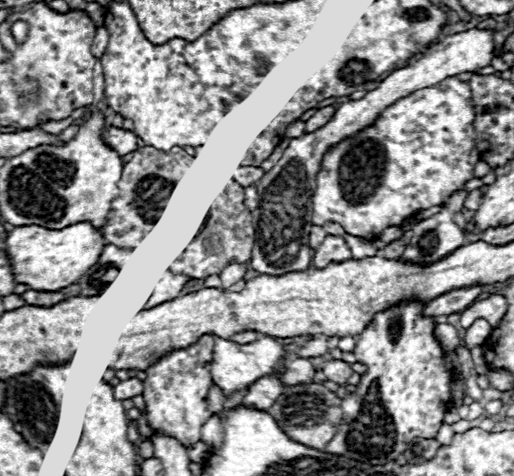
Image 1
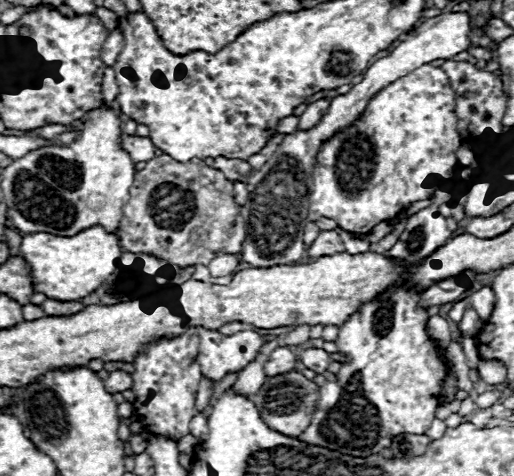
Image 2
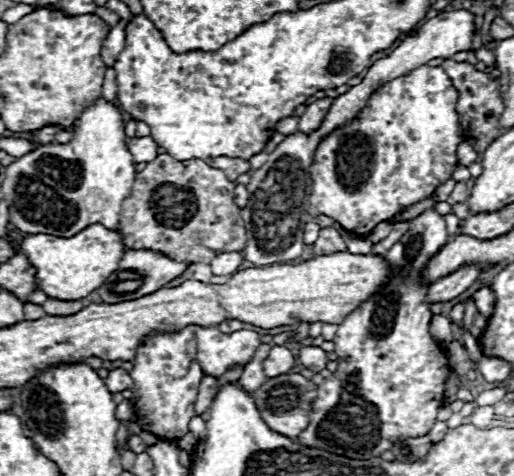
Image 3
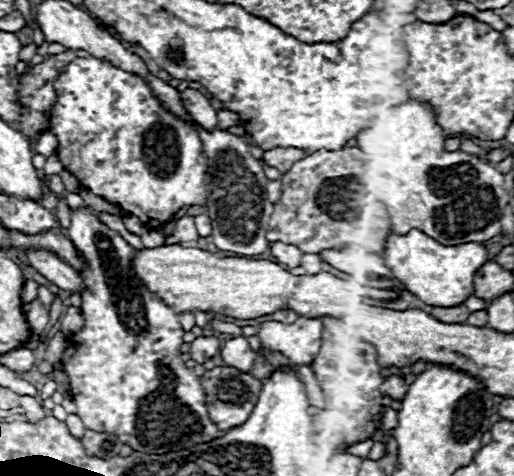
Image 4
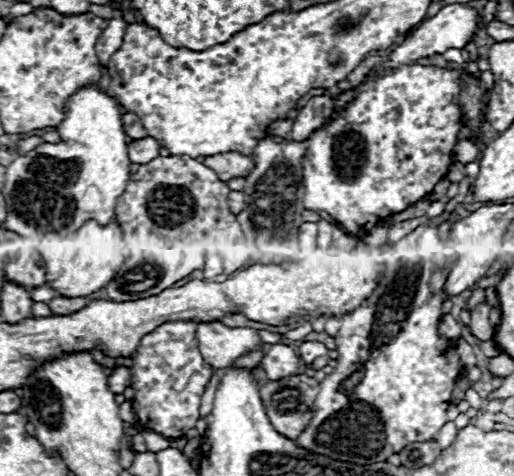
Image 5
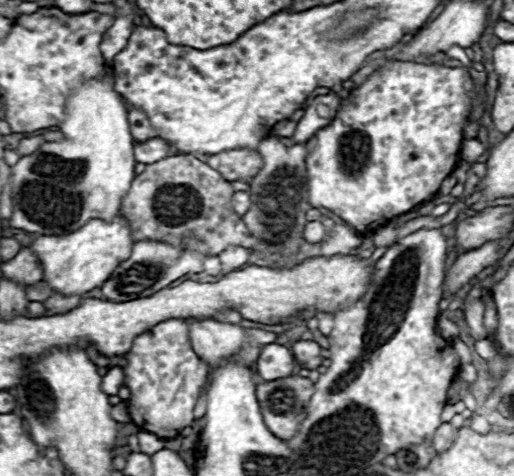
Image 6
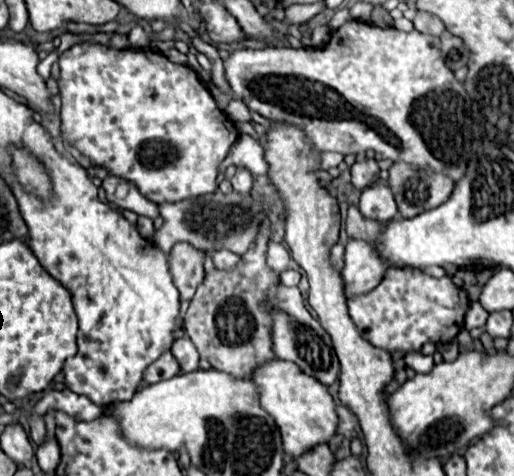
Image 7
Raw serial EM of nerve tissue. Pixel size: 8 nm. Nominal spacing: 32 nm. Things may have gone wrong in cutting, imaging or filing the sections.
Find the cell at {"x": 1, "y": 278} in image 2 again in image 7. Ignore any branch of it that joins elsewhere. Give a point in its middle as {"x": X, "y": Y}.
{"x": 316, "y": 462}

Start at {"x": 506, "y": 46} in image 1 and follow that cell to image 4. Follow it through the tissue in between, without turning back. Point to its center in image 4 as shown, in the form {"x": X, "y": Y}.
{"x": 11, "y": 23}

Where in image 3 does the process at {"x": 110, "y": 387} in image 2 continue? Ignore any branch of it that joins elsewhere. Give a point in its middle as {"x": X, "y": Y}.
{"x": 119, "y": 380}

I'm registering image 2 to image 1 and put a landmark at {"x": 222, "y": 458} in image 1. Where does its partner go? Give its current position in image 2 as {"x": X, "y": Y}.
{"x": 209, "y": 451}

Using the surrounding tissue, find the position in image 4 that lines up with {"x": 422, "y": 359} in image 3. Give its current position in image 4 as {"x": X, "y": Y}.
{"x": 92, "y": 351}

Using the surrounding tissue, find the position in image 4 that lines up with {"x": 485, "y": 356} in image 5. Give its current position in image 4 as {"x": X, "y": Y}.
{"x": 34, "y": 348}

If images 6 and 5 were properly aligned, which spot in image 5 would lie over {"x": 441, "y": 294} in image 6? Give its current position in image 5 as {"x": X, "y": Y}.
{"x": 446, "y": 294}

